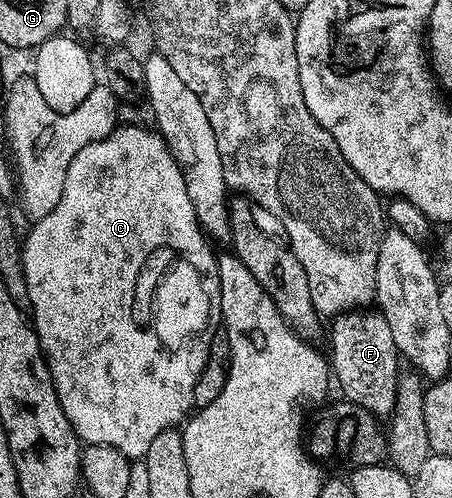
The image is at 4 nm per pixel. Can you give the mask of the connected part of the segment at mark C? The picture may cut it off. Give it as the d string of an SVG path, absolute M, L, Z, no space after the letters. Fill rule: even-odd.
M140 123L121 124L101 141L82 147L82 151L74 155L70 171L66 171L66 187L62 187L62 199L58 199L58 207L54 207L50 215L35 222L28 234L23 234L20 251L26 275L23 292L32 304L30 317L48 361L48 370L62 403L62 411L66 411L66 419L70 419L81 442L117 448L129 459L144 458L157 435L162 435L162 431L167 429L177 428L193 412L194 383L198 383L198 375L202 375L202 367L208 358L214 335L221 328L224 315L218 257L215 252L212 254L213 246L194 215L194 203L190 203L186 179L159 132L152 127L143 129L142 126Z

